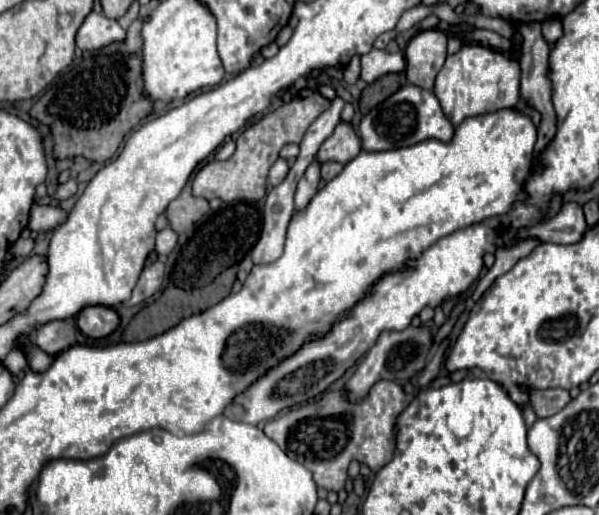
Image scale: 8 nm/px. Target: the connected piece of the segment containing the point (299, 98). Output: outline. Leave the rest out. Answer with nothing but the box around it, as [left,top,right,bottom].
[192,88,330,202]

